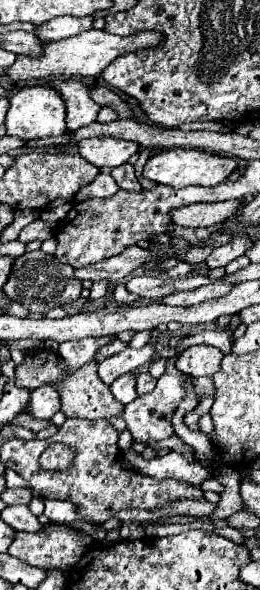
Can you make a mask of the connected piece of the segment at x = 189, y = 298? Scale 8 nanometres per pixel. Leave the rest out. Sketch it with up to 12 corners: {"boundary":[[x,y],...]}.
{"boundary":[[228,280],[176,292],[162,298],[168,306],[196,306],[228,294]]}

